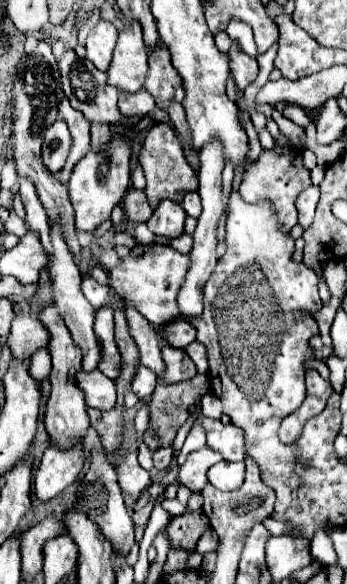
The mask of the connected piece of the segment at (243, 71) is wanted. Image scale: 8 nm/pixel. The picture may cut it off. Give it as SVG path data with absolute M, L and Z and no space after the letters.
M237 50L231 52L231 74L237 80L237 86L241 90L247 88L247 80L255 80L259 74L259 64L257 58L251 58L247 54L241 54Z

